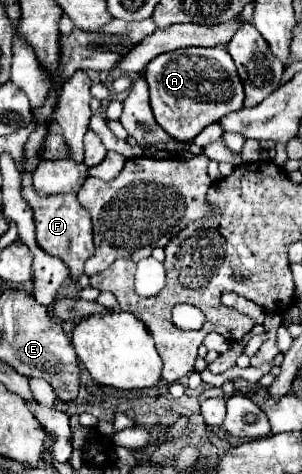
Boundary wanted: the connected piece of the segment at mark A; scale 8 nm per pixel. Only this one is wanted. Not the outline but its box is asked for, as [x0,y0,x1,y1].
[144,47,244,143]

